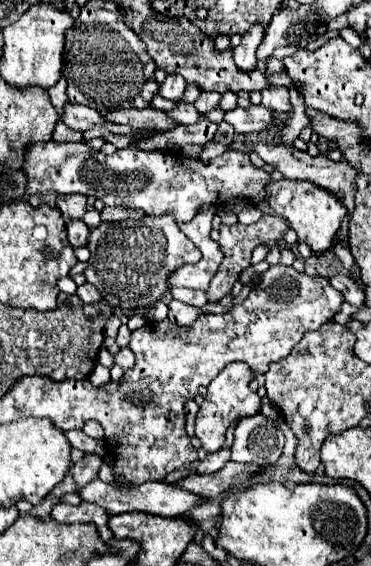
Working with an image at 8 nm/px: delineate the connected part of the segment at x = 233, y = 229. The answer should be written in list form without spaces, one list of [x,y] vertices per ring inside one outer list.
[[[265,214],[259,222],[255,222],[255,224],[251,224],[251,226],[243,226],[243,224],[225,226],[225,224],[221,224],[221,228],[219,228],[221,238],[219,238],[219,240],[223,240],[223,254],[225,254],[225,258],[223,258],[217,274],[213,276],[207,292],[205,292],[205,294],[207,294],[207,302],[217,302],[221,296],[225,296],[227,292],[231,292],[231,286],[235,284],[235,280],[237,280],[237,278],[241,276],[241,272],[249,266],[251,252],[253,252],[255,246],[263,244],[263,246],[267,246],[267,248],[273,248],[279,240],[283,240],[283,236],[285,236],[287,230],[289,230],[289,224],[287,224],[281,216],[277,216],[277,214]]]

